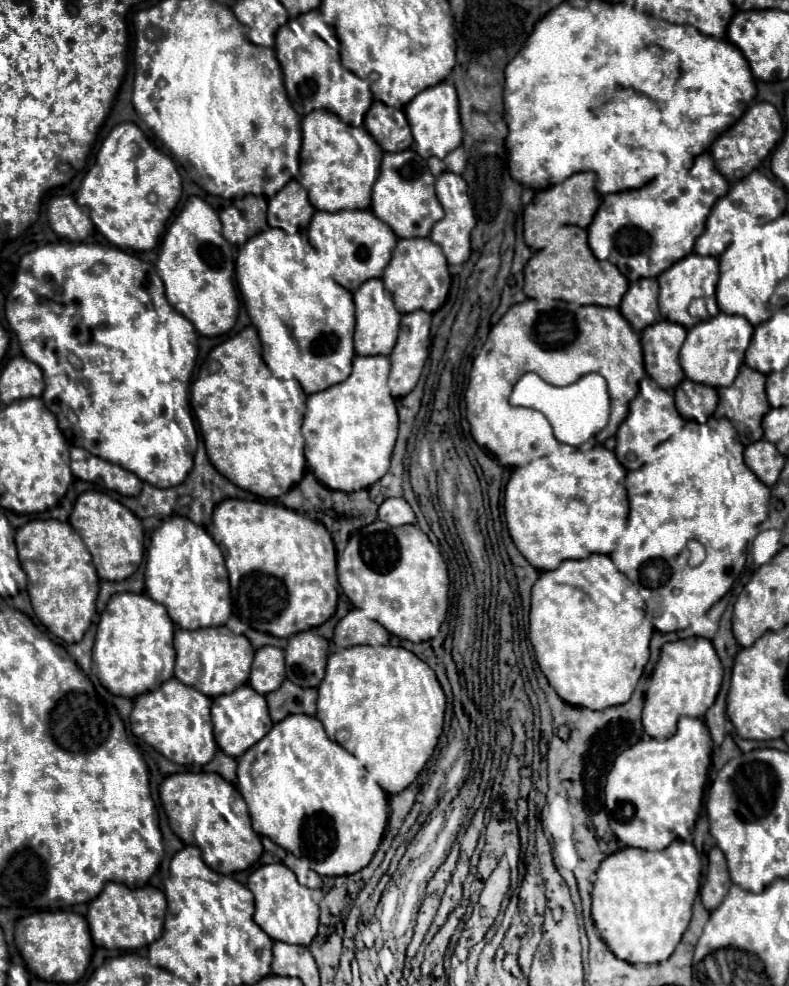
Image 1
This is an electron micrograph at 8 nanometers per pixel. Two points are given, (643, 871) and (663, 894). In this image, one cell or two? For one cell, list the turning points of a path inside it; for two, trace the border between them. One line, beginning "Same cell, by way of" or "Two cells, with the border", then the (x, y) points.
Same cell, by way of (653, 882)

